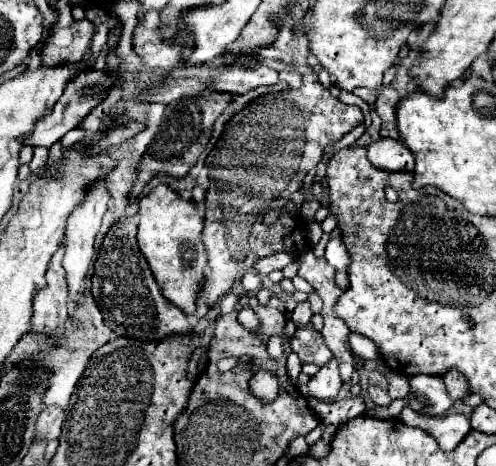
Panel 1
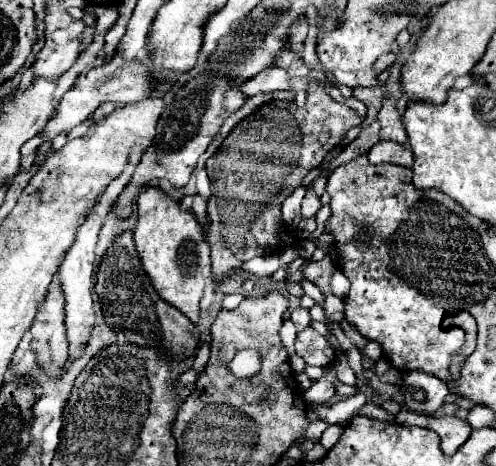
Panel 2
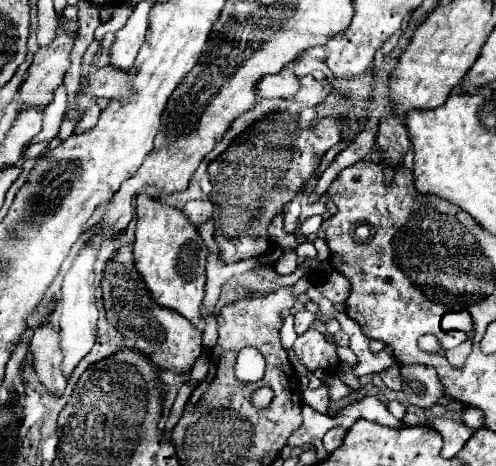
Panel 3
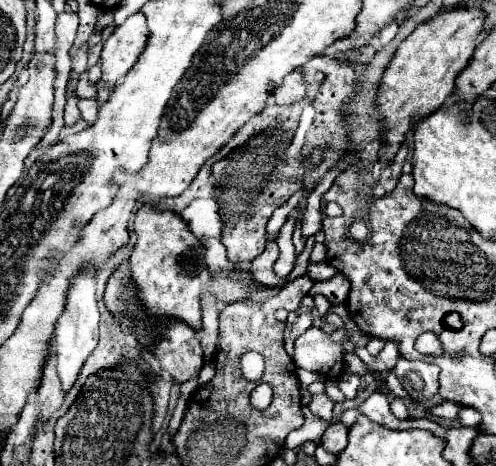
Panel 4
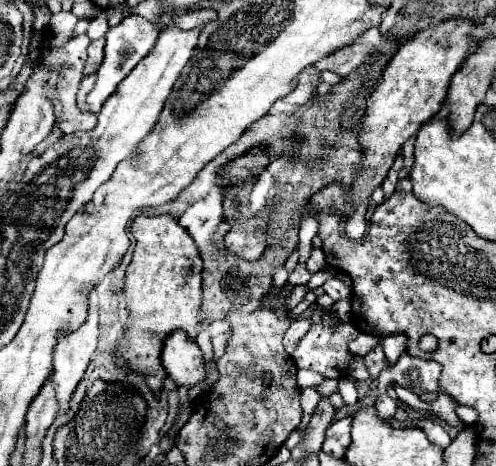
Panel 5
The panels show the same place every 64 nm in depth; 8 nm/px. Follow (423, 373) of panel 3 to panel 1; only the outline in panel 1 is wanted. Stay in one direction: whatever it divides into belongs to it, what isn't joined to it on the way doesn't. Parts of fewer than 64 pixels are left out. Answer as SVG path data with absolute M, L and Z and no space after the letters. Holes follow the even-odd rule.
M412 376L410 378L410 406L412 410L428 416L442 416L452 408L450 398L442 378L436 376Z

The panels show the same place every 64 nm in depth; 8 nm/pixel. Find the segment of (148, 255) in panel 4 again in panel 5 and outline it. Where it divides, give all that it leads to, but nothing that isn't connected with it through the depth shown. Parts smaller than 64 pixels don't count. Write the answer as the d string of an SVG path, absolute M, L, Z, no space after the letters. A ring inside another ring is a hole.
M140 214L132 222L136 246L132 262L126 270L126 308L128 308L128 334L120 340L118 354L126 358L132 370L140 370L148 378L148 386L160 392L166 370L160 364L160 348L166 334L186 330L190 338L198 336L198 312L202 292L202 258L192 236L170 214L146 216Z

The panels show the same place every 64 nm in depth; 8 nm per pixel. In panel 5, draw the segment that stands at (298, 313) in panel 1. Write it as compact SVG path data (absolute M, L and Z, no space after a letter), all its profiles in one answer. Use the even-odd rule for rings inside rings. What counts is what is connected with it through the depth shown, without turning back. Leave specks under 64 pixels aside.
M298 318L298 320L294 320L294 322L290 324L290 328L288 328L286 336L284 336L284 348L286 348L288 354L294 352L296 342L298 342L306 332L308 332L310 326L312 326L312 322L310 322L308 318Z

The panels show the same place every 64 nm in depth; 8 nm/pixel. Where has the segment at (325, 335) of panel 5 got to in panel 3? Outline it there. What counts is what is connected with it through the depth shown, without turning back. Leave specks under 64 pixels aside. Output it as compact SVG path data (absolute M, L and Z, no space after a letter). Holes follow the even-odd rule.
M316 328L306 330L304 334L300 334L294 342L296 356L300 358L300 362L312 372L316 368L322 368L326 372L334 372L338 368L336 362L338 354L336 354L336 346L328 344L324 334L320 334Z

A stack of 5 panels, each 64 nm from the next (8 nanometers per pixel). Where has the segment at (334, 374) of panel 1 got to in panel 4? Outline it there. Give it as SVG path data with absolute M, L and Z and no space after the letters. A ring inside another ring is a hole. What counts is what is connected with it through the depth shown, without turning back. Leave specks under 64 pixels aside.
M322 392L322 394L312 394L312 400L310 400L310 404L308 404L308 408L316 414L316 416L320 416L320 418L324 418L324 420L332 420L332 400L326 396L326 392Z

